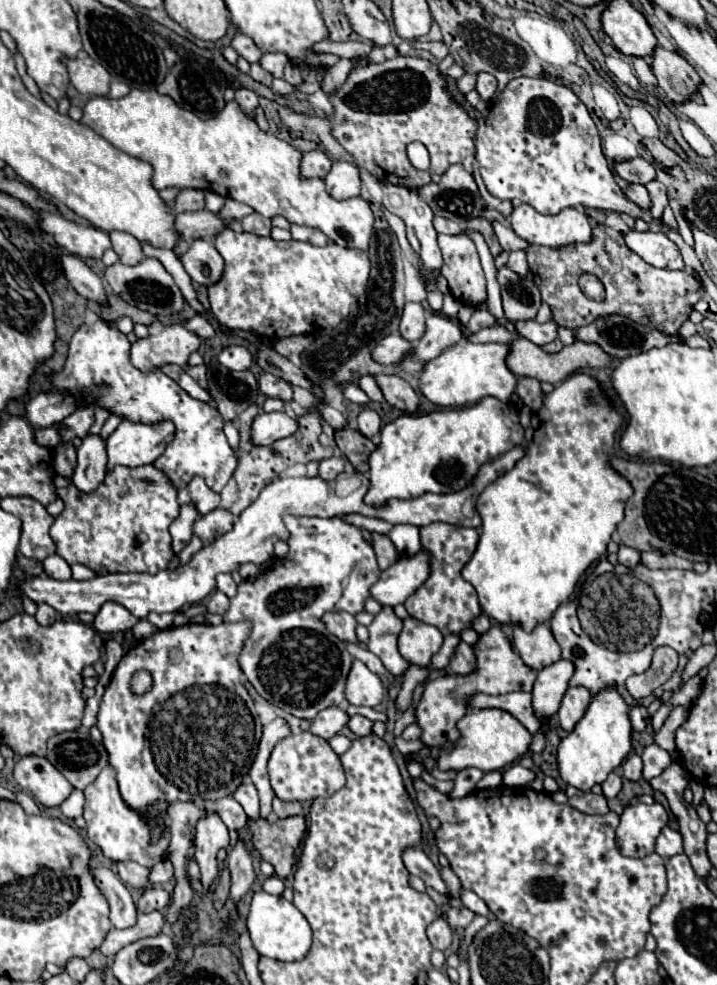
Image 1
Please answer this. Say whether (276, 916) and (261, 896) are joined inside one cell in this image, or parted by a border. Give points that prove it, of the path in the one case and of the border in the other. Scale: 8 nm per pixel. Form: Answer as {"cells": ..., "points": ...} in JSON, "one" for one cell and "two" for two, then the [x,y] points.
{"cells":"one","points":[[272,916]]}

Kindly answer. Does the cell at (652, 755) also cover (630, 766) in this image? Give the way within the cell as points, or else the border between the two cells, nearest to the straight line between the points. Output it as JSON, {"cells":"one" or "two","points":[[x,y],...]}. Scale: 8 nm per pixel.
{"cells":"two","points":[[641,756],[643,761],[643,769],[641,776],[642,781]]}

